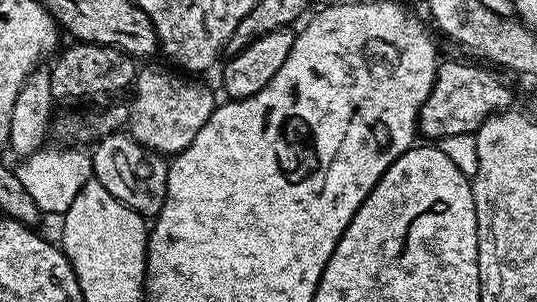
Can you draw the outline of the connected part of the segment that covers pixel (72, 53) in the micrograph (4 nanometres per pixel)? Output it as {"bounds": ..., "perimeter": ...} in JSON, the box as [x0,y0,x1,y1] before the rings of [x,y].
{"bounds":[50,41,137,99],"perimeter":[[[78,41],[64,46],[54,60],[55,68],[50,68],[51,97],[59,99],[99,99],[110,91],[123,91],[136,80],[137,63],[132,56],[116,47],[106,47],[100,43],[81,43]]]}

